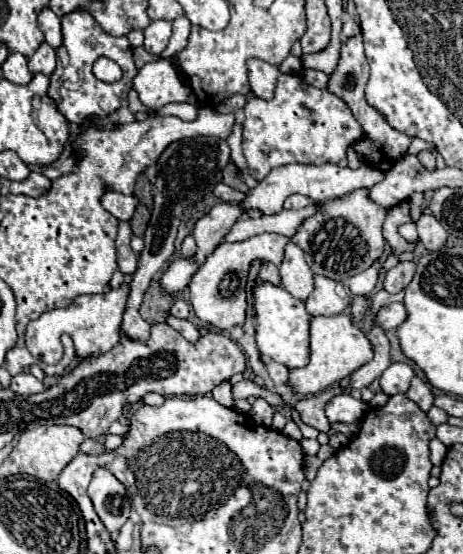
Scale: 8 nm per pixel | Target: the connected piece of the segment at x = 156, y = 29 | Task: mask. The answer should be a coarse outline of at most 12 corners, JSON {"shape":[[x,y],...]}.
{"shape":[[151,21],[145,49],[161,55],[171,37],[171,21]]}

